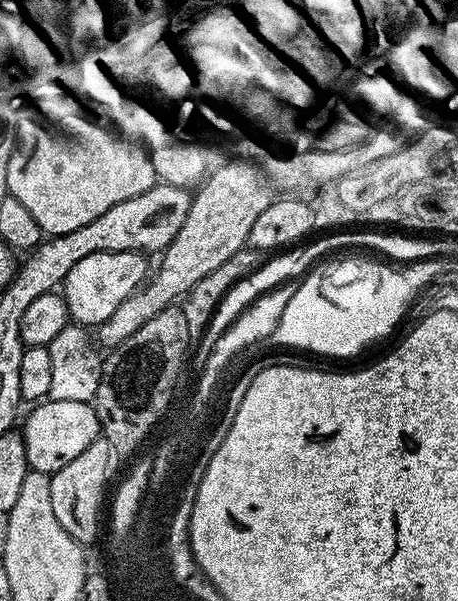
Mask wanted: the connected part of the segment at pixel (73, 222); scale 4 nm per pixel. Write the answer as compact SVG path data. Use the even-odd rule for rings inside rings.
M105 87L87 102L59 94L33 103L32 109L29 112L27 109L20 117L20 125L16 128L16 145L6 170L8 194L18 198L18 202L30 210L45 237L70 234L70 230L87 226L94 222L94 218L106 214L110 206L118 206L118 202L126 202L126 198L138 198L138 194L146 194L146 190L158 183L148 147L142 138L140 112L132 105L131 98L123 96L119 92L121 89L116 88Z

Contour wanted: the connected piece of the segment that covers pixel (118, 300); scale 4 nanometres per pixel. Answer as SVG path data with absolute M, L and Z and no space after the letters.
M99 252L82 258L82 262L70 266L70 274L66 274L62 285L64 304L68 307L69 317L77 325L99 326L134 294L136 289L147 281L150 275L149 257L143 252Z

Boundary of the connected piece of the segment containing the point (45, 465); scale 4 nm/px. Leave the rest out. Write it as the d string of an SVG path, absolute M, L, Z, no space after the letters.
M47 399L37 403L36 408L24 420L22 435L26 446L26 458L33 472L53 473L62 470L69 462L74 462L86 446L101 439L102 429L95 407L91 403L54 401Z

